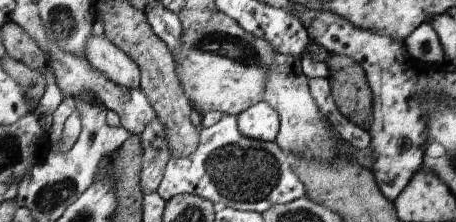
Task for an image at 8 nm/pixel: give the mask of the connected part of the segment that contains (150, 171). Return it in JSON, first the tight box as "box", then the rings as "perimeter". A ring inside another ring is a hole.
{"box":[139,116,172,195],"perimeter":[[[157,116],[147,123],[140,138],[142,139],[143,161],[142,180],[139,181],[139,185],[145,195],[154,193],[159,188],[165,167],[172,156],[165,136],[165,127]]]}

